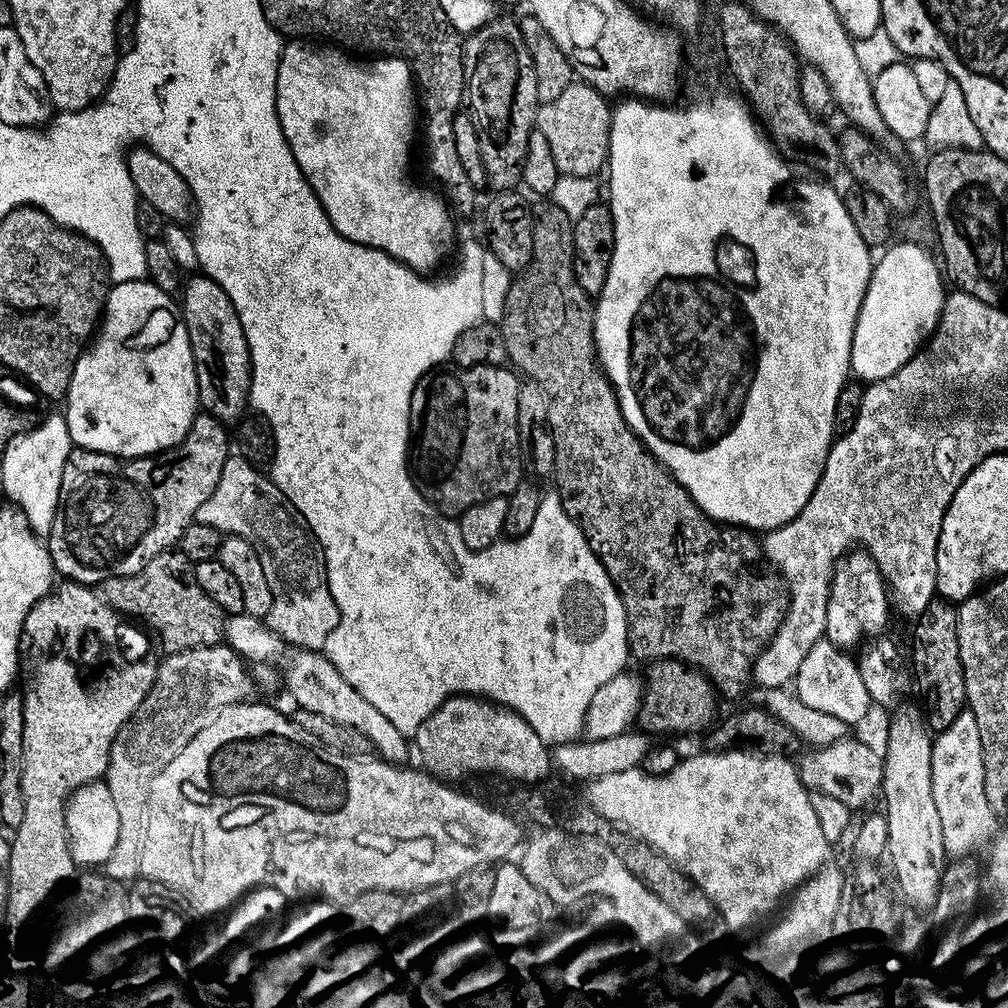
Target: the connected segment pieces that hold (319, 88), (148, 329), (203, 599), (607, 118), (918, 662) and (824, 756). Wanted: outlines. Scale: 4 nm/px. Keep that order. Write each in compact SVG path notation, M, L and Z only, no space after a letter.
M300 38L293 39L283 45L280 61L278 62L276 113L278 114L278 122L282 126L282 134L294 154L294 162L298 162L298 166L302 170L306 182L314 190L322 210L326 210L334 230L338 230L338 234L342 234L342 238L382 250L386 255L396 259L399 264L405 264L408 268L414 269L415 272L421 274L431 273L431 268L438 267L440 259L451 250L452 235L455 234L456 228L452 225L453 213L450 211L449 205L443 199L440 201L430 189L419 188L408 177L408 155L412 152L412 135L415 132L417 135L418 132L418 92L414 87L412 66L407 60L402 60L398 56L380 56L373 59L376 61L371 64L368 61L371 59L357 58L339 47L328 46L332 48L323 48L320 44L323 43L305 42Z
M147 279L112 284L109 287L108 298L104 302L102 313L102 327L99 329L95 339L81 352L78 362L74 366L74 374L70 378L70 386L68 387L66 397L68 409L63 409L62 412L64 419L68 422L68 433L75 447L121 458L131 458L134 456L153 457L157 452L165 452L167 448L173 448L175 444L182 443L186 438L186 434L192 429L192 423L198 414L196 367L194 366L194 358L190 350L190 338L184 325L181 309L178 307L177 301L175 304L172 300L175 299L169 293L163 292L156 284L149 282Z
M169 550L150 558L148 565L133 576L111 576L102 585L102 595L108 601L108 605L116 609L121 616L147 625L158 637L159 647L161 644L165 648L163 650L165 653L171 654L187 648L214 646L224 640L225 613L221 612L214 598L210 598L210 594L206 594L206 590L198 586L195 567L188 561L186 554L182 554L179 550Z
M583 82L566 86L554 102L540 104L536 109L535 131L546 138L561 176L595 177L596 171L607 165L611 125L612 108L604 93Z
M934 598L922 610L922 614L915 617L912 628L912 672L916 675L916 684L920 687L920 696L924 699L923 715L933 733L938 734L958 718L960 712L966 708L966 682L962 670L962 658L958 654L958 608L951 600Z
M852 739L836 740L833 744L827 744L825 748L813 748L805 751L805 756L798 760L798 767L800 769L800 781L812 792L825 792L834 798L838 798L848 809L857 810L856 808L866 807L875 796L877 799L881 795L880 787L884 777L884 757L877 749L875 752L870 745Z

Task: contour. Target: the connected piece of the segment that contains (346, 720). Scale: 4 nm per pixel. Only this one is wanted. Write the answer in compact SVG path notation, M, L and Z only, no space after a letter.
M296 650L288 660L288 669L282 672L282 680L288 683L288 692L296 699L296 708L314 710L314 714L322 714L322 718L330 718L339 724L355 726L370 738L373 749L378 753L379 759L388 761L389 764L407 765L408 748L410 752L410 740L378 711L378 709L366 702L342 674L332 665L328 657L316 650Z

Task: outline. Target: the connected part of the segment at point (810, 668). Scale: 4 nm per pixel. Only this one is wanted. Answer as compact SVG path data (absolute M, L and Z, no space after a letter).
M827 638L810 646L810 654L802 658L802 666L794 681L794 695L806 702L806 706L814 706L814 710L822 710L822 714L832 714L834 718L842 718L844 724L855 726L873 703L870 694L866 694L866 682L862 682L859 663L848 656L851 655L845 649Z

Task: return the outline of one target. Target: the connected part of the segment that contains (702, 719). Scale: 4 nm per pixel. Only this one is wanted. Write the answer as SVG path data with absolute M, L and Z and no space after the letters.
M656 658L649 664L652 665L649 666L648 673L643 673L642 676L638 713L639 727L645 733L696 732L708 723L713 723L712 715L716 712L718 693L712 687L712 681L703 672L691 668L682 660L671 658Z

